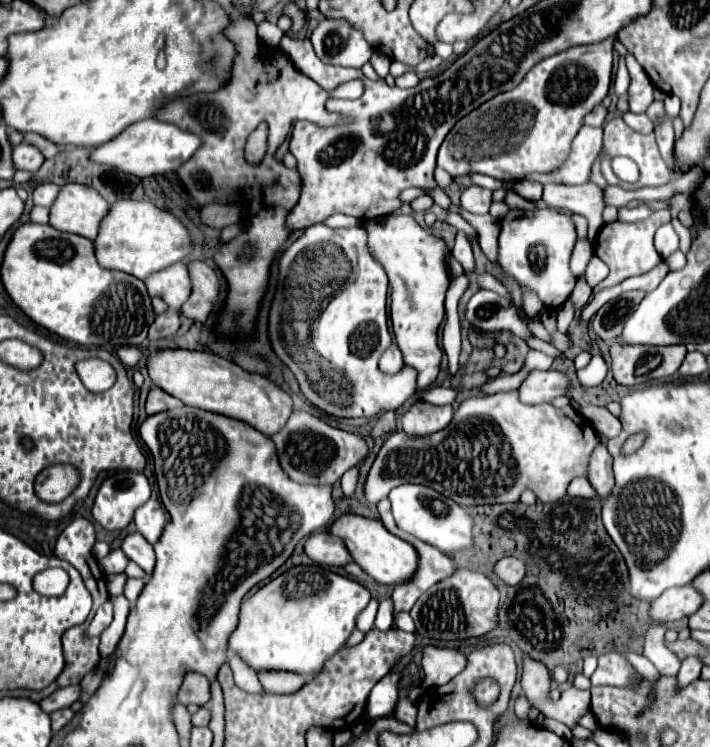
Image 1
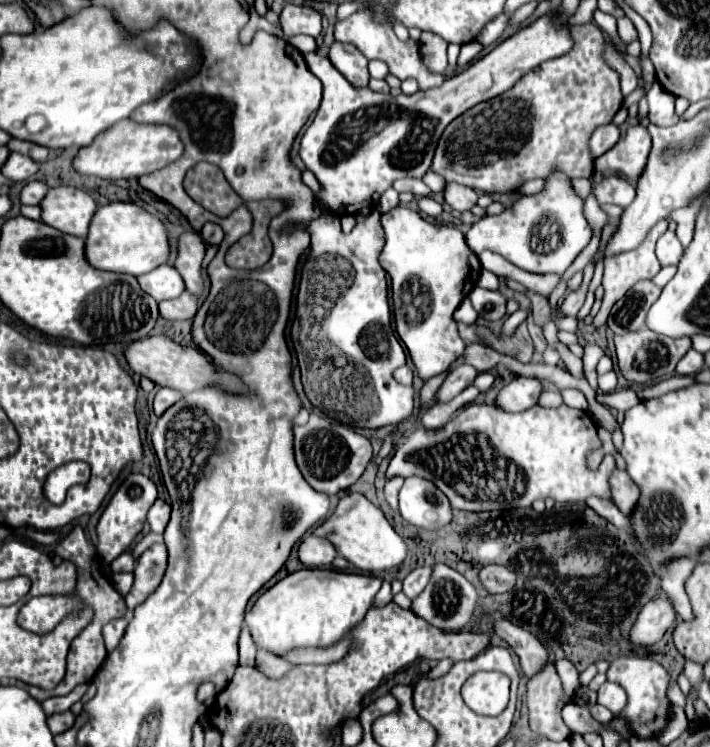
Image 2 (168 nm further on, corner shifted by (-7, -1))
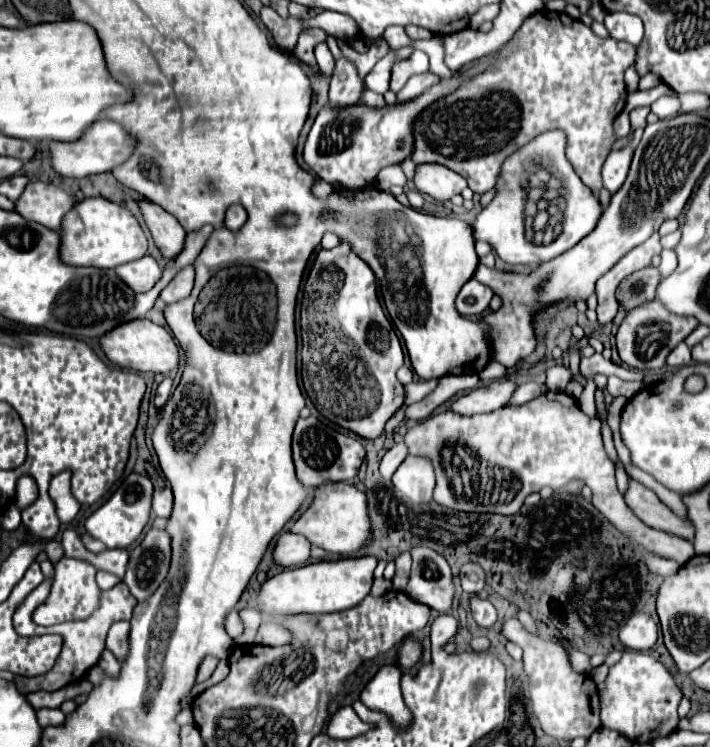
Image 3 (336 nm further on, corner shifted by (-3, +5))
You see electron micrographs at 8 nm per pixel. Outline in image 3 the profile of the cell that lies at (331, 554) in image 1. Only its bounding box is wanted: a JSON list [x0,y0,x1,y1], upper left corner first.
[272,532,312,568]

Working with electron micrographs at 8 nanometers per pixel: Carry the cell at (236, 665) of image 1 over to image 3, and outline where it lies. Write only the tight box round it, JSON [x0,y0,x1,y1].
[226,608,242,638]

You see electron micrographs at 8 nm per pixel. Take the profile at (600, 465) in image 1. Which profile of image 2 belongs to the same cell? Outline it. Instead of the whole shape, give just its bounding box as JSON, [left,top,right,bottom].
[610,468,640,516]

